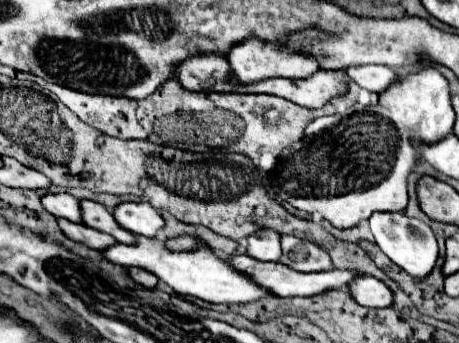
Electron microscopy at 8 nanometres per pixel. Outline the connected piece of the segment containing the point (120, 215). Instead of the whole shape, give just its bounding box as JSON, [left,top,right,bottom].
[112,202,164,236]

